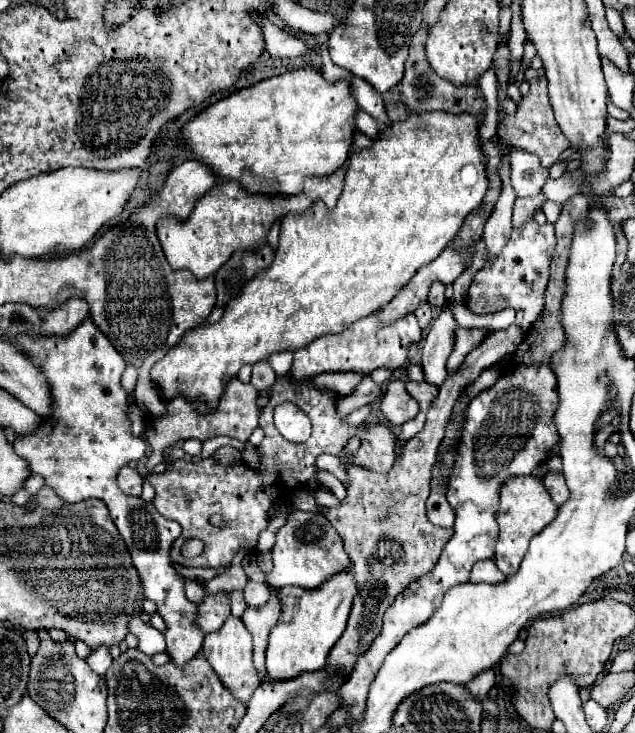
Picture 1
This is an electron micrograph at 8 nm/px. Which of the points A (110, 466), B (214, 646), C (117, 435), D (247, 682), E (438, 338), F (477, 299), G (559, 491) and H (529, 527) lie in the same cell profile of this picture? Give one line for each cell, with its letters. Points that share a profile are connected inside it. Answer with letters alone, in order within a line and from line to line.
A C
B D
E
F
G
H

